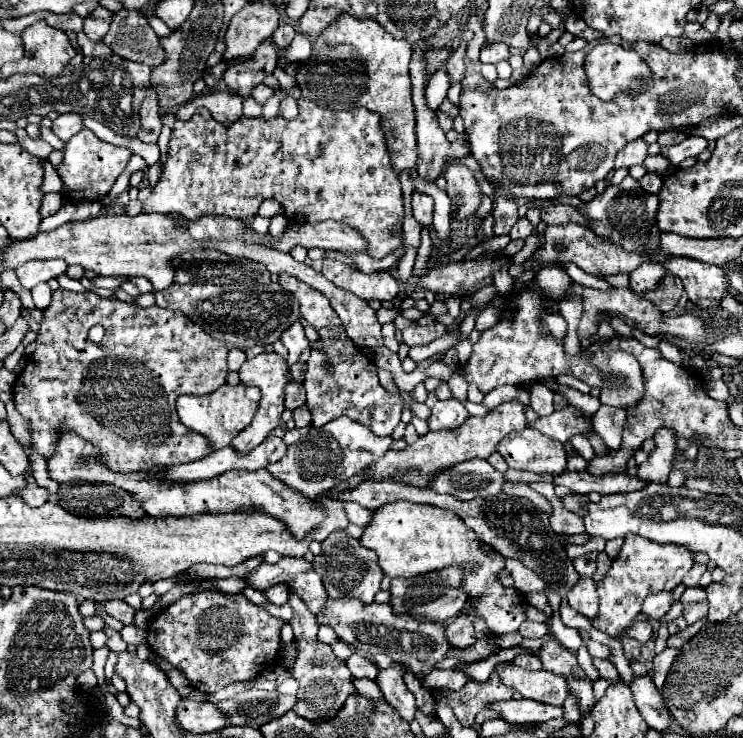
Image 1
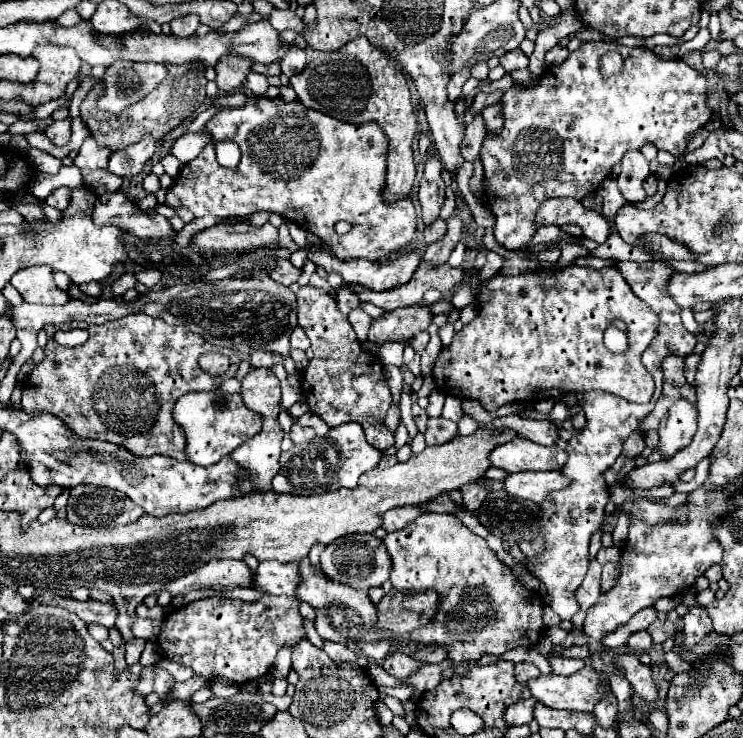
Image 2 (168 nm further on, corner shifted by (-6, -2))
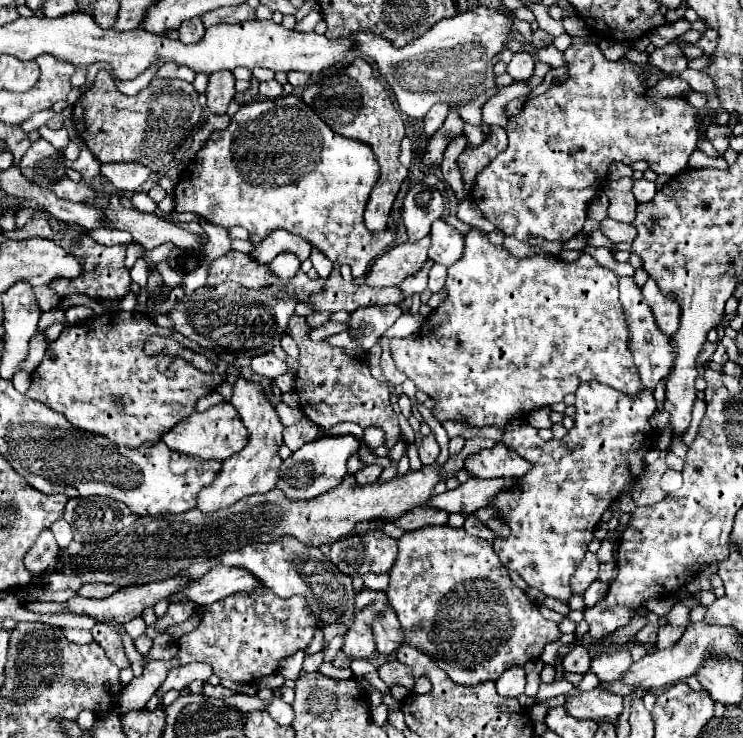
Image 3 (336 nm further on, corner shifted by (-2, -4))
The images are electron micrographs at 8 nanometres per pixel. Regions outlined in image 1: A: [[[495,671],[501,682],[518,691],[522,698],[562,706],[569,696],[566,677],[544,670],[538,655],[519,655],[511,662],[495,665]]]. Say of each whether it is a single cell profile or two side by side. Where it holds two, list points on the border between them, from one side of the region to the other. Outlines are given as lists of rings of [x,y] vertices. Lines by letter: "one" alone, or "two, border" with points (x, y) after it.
A: two, border (511, 663), (529, 670), (543, 668)

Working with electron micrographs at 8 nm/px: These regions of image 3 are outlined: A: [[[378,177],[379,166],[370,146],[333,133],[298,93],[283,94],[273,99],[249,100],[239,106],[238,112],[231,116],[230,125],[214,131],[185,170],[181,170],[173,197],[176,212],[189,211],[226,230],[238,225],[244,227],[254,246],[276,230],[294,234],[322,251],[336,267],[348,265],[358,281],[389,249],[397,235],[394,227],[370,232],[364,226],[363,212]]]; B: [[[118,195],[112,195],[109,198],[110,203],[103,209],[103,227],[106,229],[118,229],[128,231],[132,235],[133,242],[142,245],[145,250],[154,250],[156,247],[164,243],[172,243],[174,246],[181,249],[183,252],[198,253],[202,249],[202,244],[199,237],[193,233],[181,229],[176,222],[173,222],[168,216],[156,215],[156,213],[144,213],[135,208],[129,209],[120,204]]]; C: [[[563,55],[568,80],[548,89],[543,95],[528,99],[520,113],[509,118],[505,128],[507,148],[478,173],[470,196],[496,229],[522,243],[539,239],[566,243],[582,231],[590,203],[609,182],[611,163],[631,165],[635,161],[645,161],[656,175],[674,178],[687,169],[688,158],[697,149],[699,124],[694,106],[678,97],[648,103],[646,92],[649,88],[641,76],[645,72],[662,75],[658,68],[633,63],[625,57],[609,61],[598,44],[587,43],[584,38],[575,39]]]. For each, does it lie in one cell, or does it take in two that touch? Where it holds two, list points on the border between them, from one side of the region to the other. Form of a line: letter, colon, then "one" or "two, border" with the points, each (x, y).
A: one
B: one
C: one

